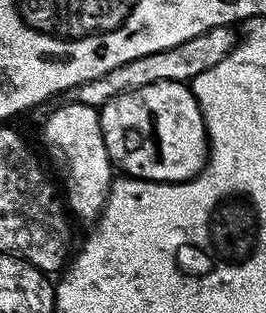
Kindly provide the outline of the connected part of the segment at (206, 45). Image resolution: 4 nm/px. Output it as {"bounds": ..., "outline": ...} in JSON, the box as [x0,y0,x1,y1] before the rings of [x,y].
{"bounds":[75,25,239,107],"outline":[[[227,25],[211,27],[211,31],[203,35],[195,35],[195,39],[187,39],[187,43],[179,43],[179,47],[171,47],[167,51],[155,51],[155,55],[143,55],[139,59],[131,59],[131,63],[123,63],[123,67],[115,67],[115,71],[107,71],[107,75],[77,86],[75,99],[84,105],[100,107],[115,99],[115,95],[126,93],[135,87],[147,87],[151,83],[160,81],[192,83],[199,75],[203,75],[203,71],[211,71],[215,63],[231,55],[239,40],[239,33],[235,30],[236,28]]]}

